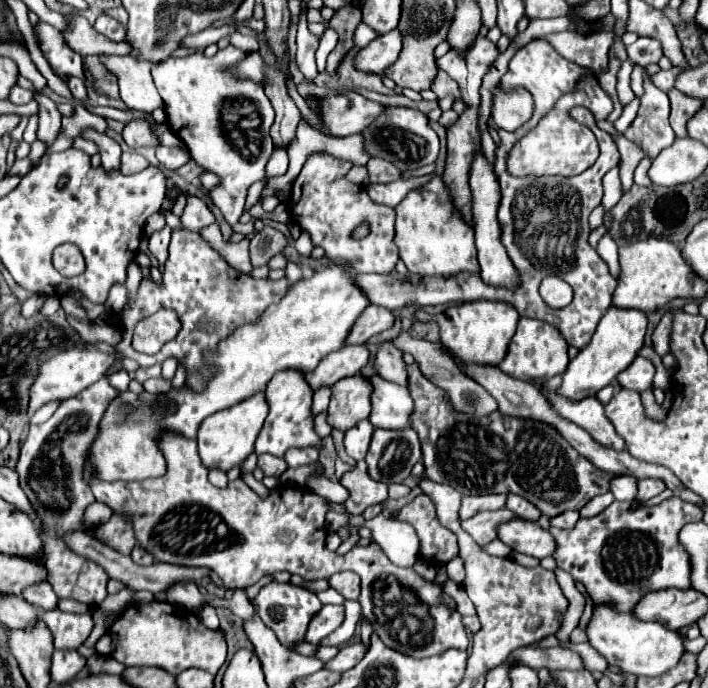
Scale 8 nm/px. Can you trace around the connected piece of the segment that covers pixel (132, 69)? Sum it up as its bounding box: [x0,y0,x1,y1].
[99,56,166,122]

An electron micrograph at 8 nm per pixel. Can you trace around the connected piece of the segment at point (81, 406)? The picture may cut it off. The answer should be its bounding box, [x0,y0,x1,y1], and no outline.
[15,378,119,608]

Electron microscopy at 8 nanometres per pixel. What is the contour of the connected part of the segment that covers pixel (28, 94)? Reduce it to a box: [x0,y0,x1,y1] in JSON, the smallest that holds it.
[9,86,33,104]

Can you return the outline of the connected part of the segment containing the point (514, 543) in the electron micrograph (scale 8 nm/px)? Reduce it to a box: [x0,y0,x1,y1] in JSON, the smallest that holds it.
[497,518,555,560]

